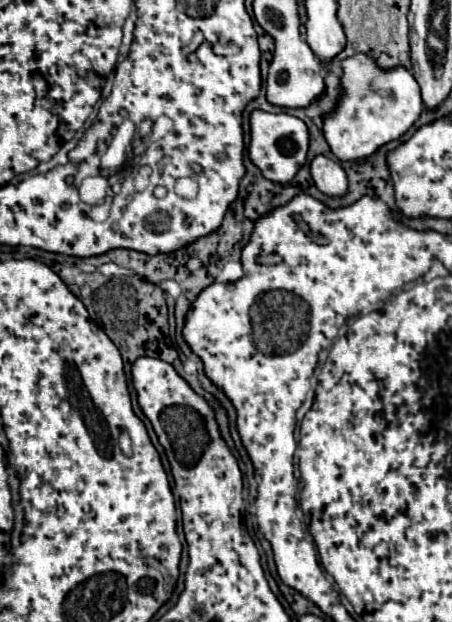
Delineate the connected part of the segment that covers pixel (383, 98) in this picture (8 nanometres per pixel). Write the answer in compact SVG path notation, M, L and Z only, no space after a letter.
M357 53L341 61L341 95L337 107L323 115L323 135L331 151L341 161L365 161L377 147L399 139L421 115L423 101L419 85L405 67L385 71L367 53Z

